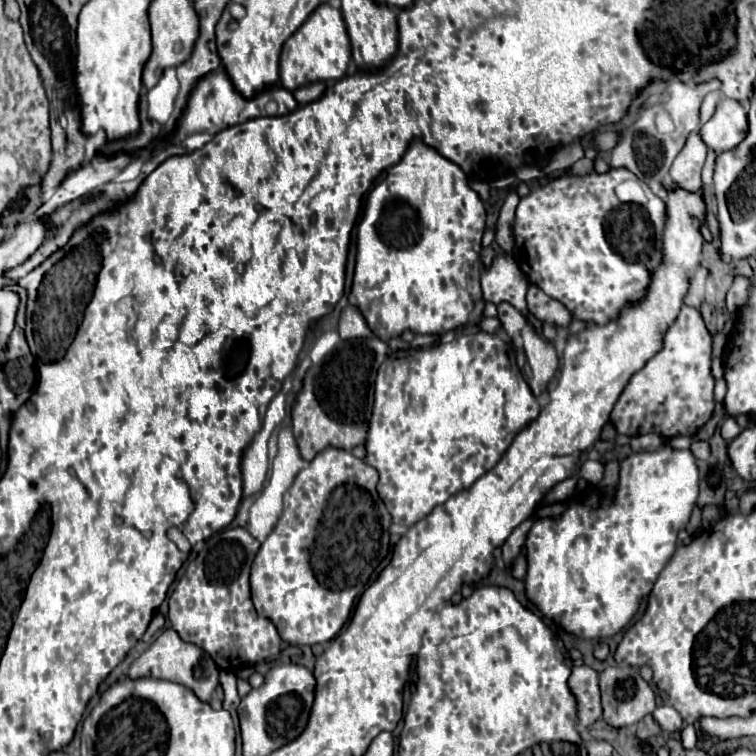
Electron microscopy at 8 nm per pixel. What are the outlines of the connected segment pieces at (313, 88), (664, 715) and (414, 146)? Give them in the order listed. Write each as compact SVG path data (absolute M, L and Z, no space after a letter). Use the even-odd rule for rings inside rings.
M314 83L314 85L302 87L300 91L294 91L294 97L296 97L296 101L298 101L300 105L308 105L308 103L320 99L326 87L328 87L328 85L324 85L324 83Z
M660 705L652 715L654 715L654 719L658 721L658 725L662 727L662 731L666 731L666 733L680 731L682 725L684 725L680 713L678 713L672 705Z
M410 143L400 163L388 169L386 179L366 199L364 217L356 231L356 269L348 301L362 311L372 333L384 341L404 331L446 333L468 323L478 323L484 309L480 295L484 225L486 209L478 193L470 189L464 171L426 143Z

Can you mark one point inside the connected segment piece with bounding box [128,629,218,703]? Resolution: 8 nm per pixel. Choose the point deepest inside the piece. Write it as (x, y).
(170, 658)

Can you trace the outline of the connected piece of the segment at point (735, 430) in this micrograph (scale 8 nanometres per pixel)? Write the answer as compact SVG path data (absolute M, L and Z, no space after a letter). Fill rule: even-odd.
M728 417L726 421L724 421L724 425L722 425L722 437L726 439L726 441L732 441L738 433L742 431L742 427L736 423L736 419L732 419L732 417Z

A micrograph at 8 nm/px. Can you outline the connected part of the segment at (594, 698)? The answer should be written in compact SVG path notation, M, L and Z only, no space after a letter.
M574 667L572 679L570 679L572 693L578 699L578 711L580 711L580 725L590 727L602 717L602 705L600 705L600 687L598 687L598 673L588 667Z

